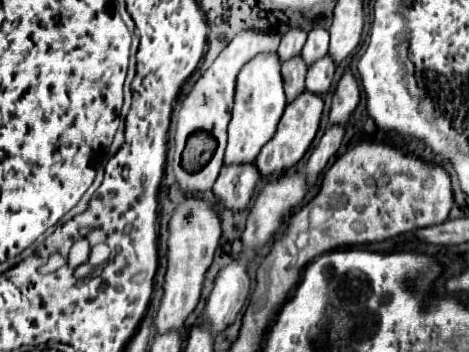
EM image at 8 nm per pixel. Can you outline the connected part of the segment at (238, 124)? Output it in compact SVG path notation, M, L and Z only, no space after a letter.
M259 53L237 75L235 105L229 121L229 143L225 151L225 163L249 163L255 161L261 147L275 135L277 123L287 105L283 93L281 61L277 53Z

